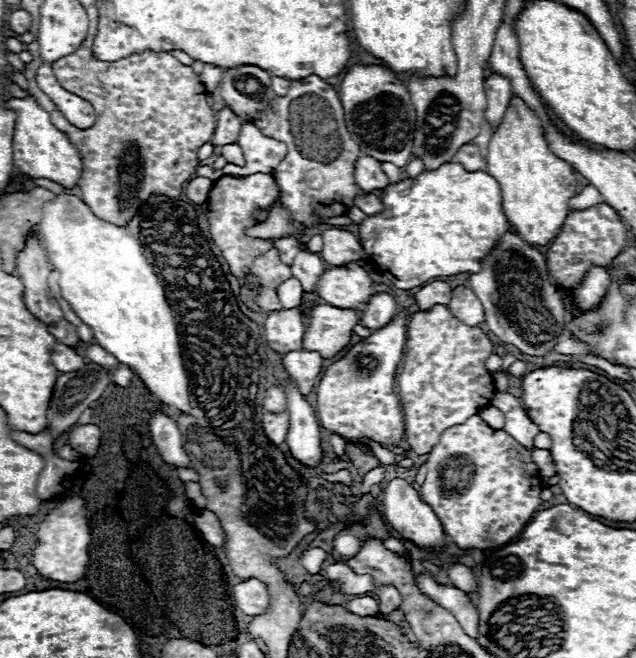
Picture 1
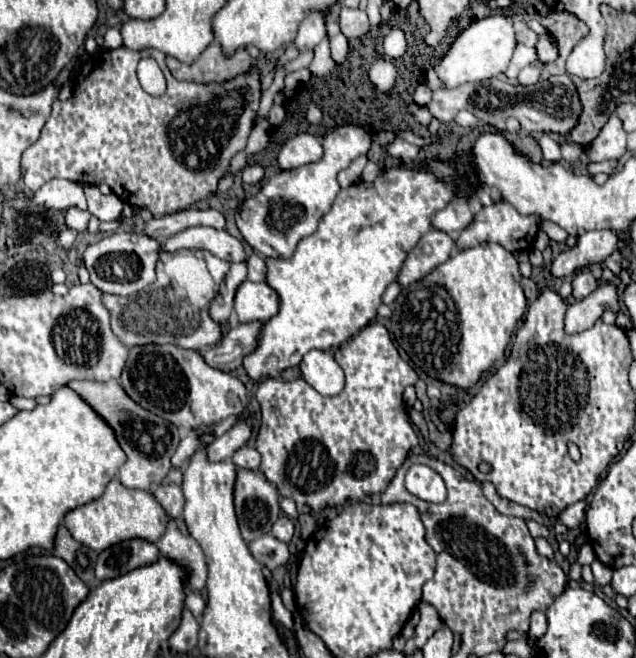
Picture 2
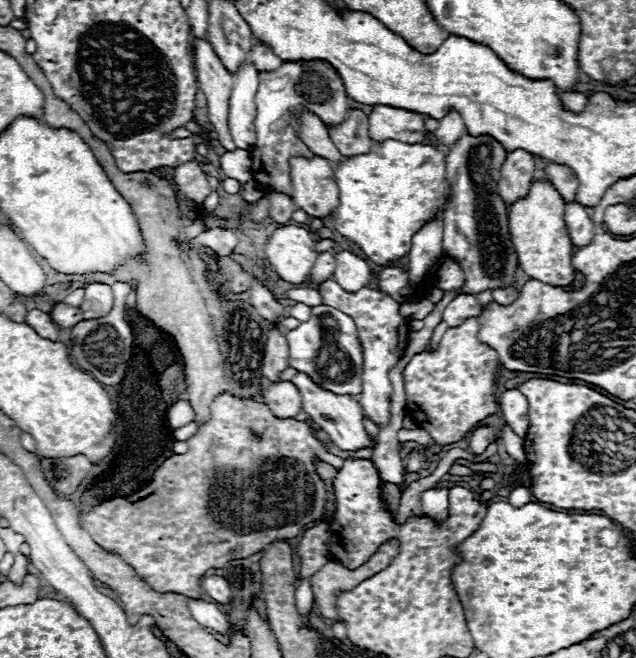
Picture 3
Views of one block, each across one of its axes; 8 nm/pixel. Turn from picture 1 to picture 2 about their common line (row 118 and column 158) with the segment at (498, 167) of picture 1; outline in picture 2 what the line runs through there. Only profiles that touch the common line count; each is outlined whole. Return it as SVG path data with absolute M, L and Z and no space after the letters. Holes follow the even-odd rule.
M110 480L104 494L88 502L72 512L66 514L64 524L72 532L72 536L92 548L94 552L102 552L122 540L132 540L132 538L142 538L156 542L162 532L166 532L166 524L170 518L166 516L166 510L156 502L156 498L146 492L146 490L126 490L118 480Z

